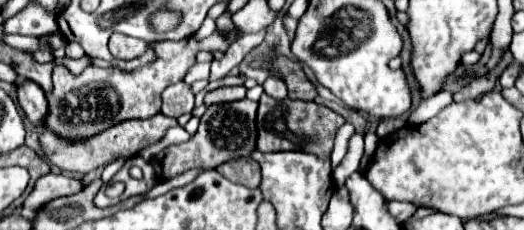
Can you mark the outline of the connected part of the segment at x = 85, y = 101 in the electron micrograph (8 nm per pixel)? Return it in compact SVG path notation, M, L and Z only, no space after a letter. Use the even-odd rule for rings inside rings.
M214 31L208 39L196 41L194 37L182 41L160 41L156 49L156 61L134 69L102 69L96 65L86 67L78 77L72 75L64 65L54 65L52 73L52 97L48 97L48 117L44 119L44 127L60 133L60 137L68 137L68 141L82 141L84 137L92 137L102 133L104 129L122 123L126 119L146 119L160 113L160 95L162 91L184 79L188 69L196 63L198 51L226 51L240 35L234 31L234 37L226 37L224 33Z

